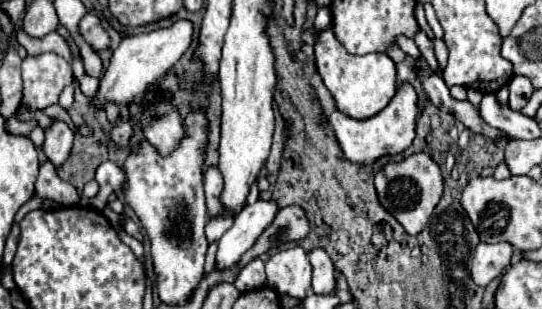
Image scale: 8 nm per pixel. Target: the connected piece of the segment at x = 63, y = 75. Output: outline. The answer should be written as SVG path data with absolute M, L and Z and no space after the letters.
M40 53L22 61L22 103L20 109L44 111L48 105L58 103L66 85L74 81L72 67L56 53Z

